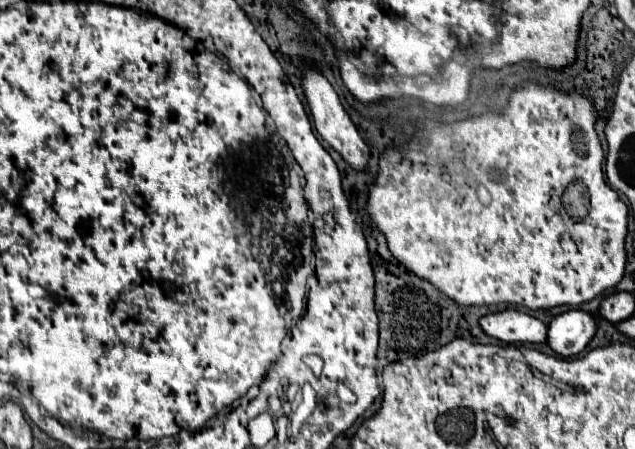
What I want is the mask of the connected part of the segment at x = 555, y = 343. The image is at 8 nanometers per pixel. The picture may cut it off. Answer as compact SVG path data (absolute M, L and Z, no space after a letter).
M583 310L559 314L547 326L547 344L553 352L569 358L579 354L597 330L597 318Z

